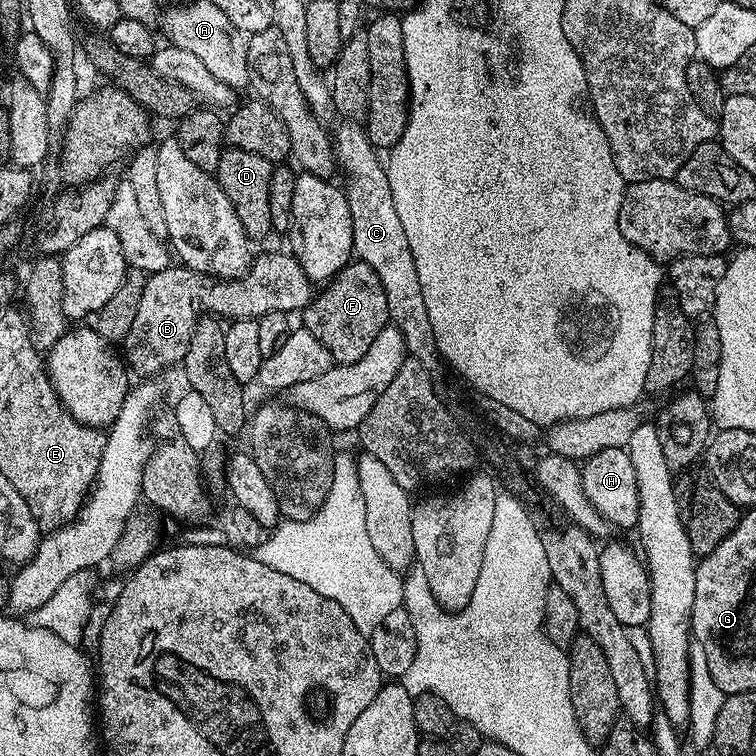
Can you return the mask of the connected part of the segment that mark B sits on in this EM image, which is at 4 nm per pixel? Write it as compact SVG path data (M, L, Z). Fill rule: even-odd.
M264 252L261 256L259 253L246 275L237 280L218 280L215 276L206 276L203 272L183 266L169 266L151 273L144 281L142 299L130 326L130 334L126 334L122 342L122 356L127 367L133 373L136 371L140 378L156 378L163 368L172 368L175 364L177 367L183 361L186 350L190 350L190 338L202 314L211 314L217 318L228 316L229 321L254 320L271 311L294 314L307 308L314 295L314 281L306 274L306 270L302 270L295 256L284 252Z

